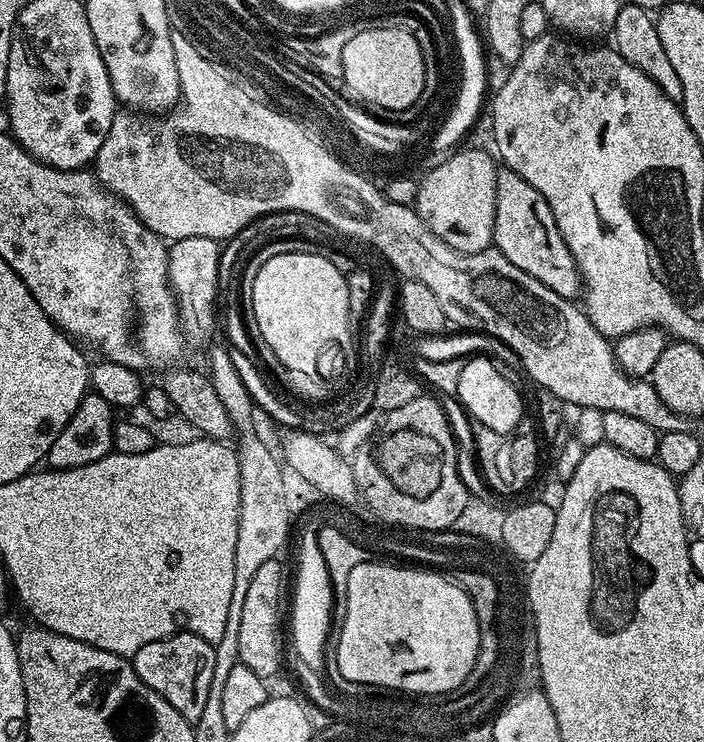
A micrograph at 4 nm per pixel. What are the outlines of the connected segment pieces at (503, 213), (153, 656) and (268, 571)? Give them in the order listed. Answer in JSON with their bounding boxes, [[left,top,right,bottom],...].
[[492,167,581,301],[130,632,215,722],[238,559,286,678]]

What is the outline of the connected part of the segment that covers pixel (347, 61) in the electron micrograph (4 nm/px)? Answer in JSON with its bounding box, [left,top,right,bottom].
[342,26,426,110]

